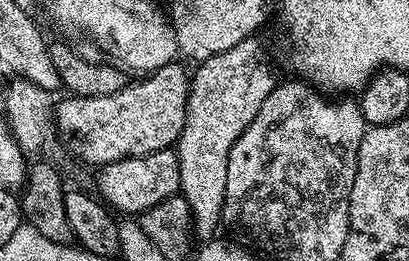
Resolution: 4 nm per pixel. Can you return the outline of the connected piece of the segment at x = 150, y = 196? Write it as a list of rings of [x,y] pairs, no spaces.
[[[173,149],[147,153],[144,158],[132,158],[107,164],[96,172],[96,194],[114,212],[122,211],[122,216],[137,217],[141,212],[151,209],[151,205],[159,205],[159,201],[167,201],[178,194],[181,189],[179,181],[179,161]]]

